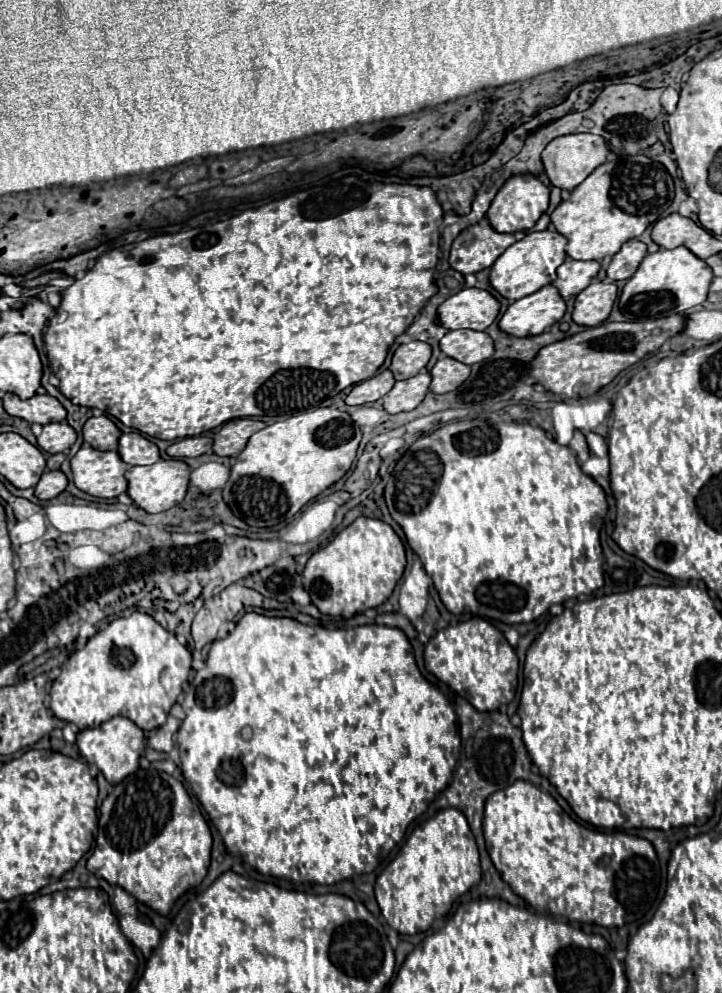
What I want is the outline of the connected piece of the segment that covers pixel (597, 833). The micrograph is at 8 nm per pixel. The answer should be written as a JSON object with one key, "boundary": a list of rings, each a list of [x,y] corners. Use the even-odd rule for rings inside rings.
{"boundary":[[[517,780],[487,798],[483,832],[501,878],[537,912],[611,928],[635,920],[647,922],[665,894],[651,842],[623,832],[585,828],[531,782]]]}

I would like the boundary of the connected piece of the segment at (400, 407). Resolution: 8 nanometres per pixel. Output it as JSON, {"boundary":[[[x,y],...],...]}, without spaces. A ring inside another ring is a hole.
{"boundary":[[[421,370],[413,378],[395,382],[395,386],[385,394],[385,398],[381,398],[381,404],[389,414],[399,414],[399,412],[413,410],[425,398],[425,394],[429,390],[429,384],[431,384],[429,372]]]}

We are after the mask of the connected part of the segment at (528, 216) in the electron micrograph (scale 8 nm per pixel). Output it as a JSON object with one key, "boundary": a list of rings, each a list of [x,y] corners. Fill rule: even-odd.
{"boundary":[[[517,174],[507,178],[507,182],[501,186],[501,190],[497,192],[497,196],[493,198],[487,210],[487,218],[497,232],[513,234],[517,230],[533,228],[539,216],[547,210],[547,206],[549,206],[549,188],[533,174]]]}

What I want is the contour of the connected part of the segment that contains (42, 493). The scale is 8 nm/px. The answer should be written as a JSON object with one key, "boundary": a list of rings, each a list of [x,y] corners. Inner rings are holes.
{"boundary":[[[47,470],[43,472],[41,480],[35,486],[35,496],[39,500],[51,500],[59,496],[67,488],[67,476],[61,470]]]}

